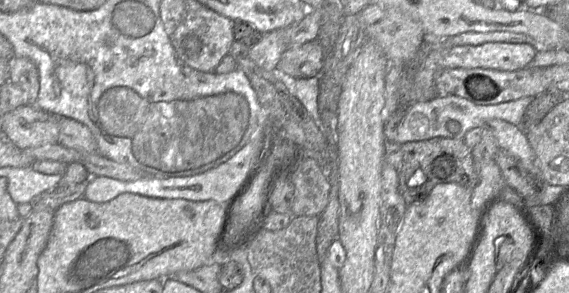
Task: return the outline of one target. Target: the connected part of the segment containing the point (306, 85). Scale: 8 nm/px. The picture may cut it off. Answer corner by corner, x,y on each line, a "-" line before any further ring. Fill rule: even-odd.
279,73
281,80
288,91
303,105
310,117
320,124
318,96
320,90
319,77
294,78
284,73

